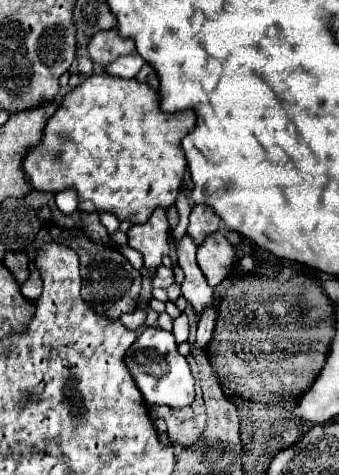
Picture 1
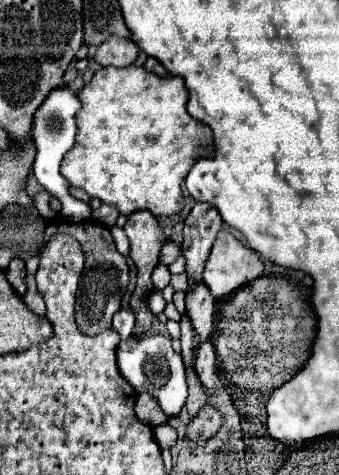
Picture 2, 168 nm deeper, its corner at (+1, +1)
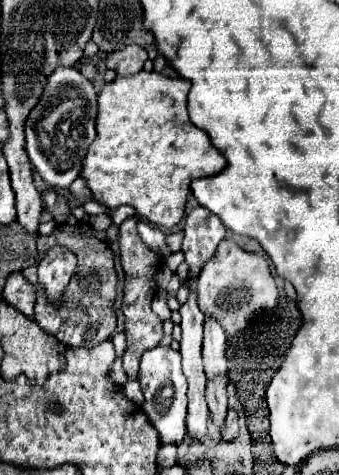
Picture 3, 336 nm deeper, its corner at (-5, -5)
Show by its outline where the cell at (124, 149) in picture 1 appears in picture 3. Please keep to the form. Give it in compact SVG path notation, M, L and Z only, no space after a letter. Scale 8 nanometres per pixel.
M154 70L118 76L102 88L98 138L88 148L80 174L96 202L110 210L128 204L148 222L172 228L184 218L190 182L226 168L226 158L212 146L208 134L188 118L188 90L188 80L168 78Z

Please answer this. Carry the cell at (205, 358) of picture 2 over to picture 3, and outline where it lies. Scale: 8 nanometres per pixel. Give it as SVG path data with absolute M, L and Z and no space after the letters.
M218 378L214 382L208 382L206 386L206 402L212 416L212 422L218 430L224 428L224 418L228 410L228 398L226 398L226 380Z

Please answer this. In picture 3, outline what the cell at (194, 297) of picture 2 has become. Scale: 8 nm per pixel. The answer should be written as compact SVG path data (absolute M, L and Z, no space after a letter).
M210 318L204 322L204 346L202 346L204 370L208 380L218 376L228 378L228 360L226 360L226 336L222 326Z

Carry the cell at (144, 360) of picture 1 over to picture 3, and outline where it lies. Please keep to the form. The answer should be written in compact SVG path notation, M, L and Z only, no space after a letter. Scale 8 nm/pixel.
M156 346L146 350L140 360L138 382L144 392L142 412L146 412L150 424L154 424L162 444L178 444L186 434L186 378L180 366L180 352L168 346Z

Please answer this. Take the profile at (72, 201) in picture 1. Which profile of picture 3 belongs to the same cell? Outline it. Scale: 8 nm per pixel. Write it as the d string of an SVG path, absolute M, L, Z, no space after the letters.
M56 68L46 82L38 104L26 118L26 152L38 174L50 188L68 188L82 170L82 160L88 146L96 138L96 116L98 116L98 94L92 82L80 74L78 68Z

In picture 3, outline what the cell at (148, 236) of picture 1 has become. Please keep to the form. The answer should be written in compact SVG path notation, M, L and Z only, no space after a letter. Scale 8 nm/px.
M128 218L120 224L120 236L118 236L118 244L120 244L120 264L124 268L124 274L126 274L126 280L124 280L124 298L122 298L122 314L124 314L124 334L126 334L126 352L122 356L122 362L124 362L124 370L128 374L130 380L136 380L138 378L138 362L140 362L140 356L158 346L158 342L162 340L164 332L162 332L162 320L152 312L150 308L150 302L152 298L156 296L156 282L154 282L154 276L156 272L160 270L162 266L162 260L160 256L150 250L138 236L138 230L136 230L136 224L138 224L138 218Z

